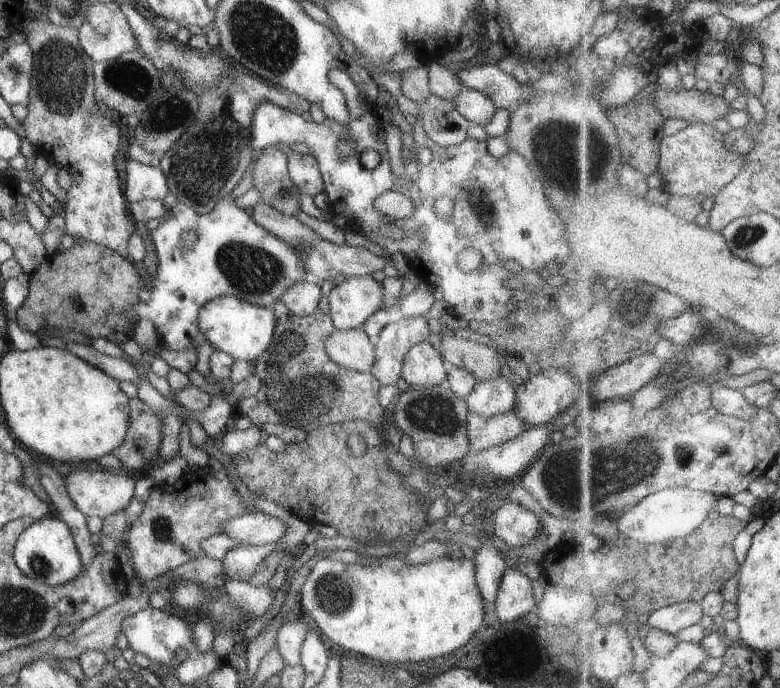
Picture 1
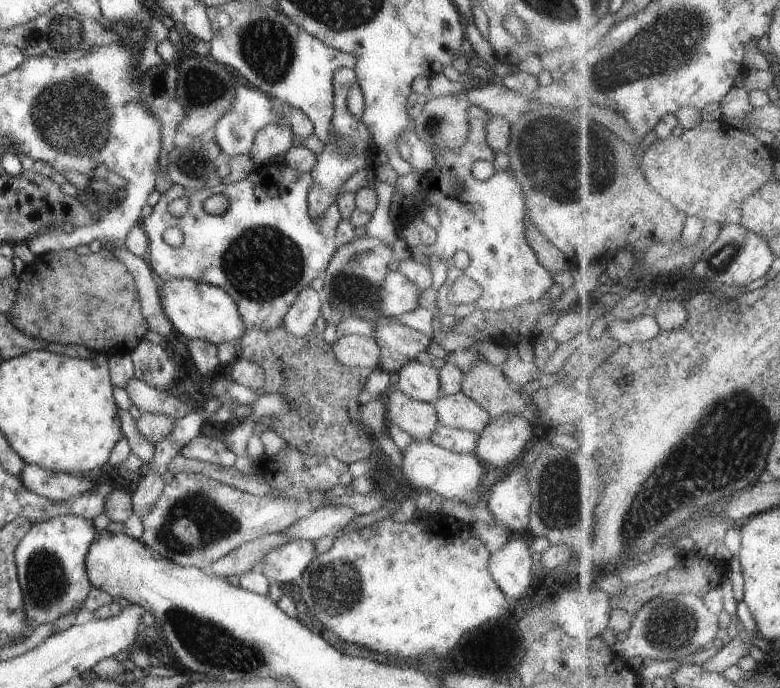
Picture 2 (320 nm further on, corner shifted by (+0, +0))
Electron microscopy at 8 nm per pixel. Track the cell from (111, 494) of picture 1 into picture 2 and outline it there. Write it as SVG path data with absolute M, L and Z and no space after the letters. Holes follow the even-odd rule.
M27 464L21 467L17 478L29 492L52 501L68 499L87 492L96 485L86 475L53 472L37 465Z

